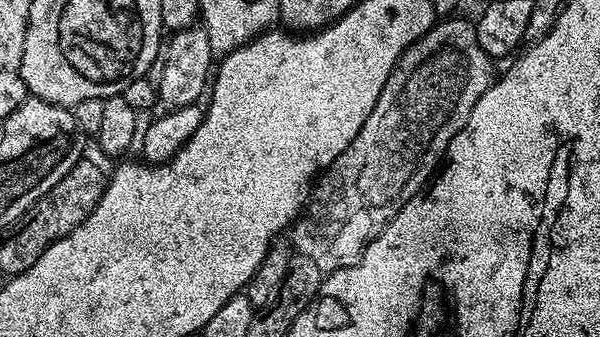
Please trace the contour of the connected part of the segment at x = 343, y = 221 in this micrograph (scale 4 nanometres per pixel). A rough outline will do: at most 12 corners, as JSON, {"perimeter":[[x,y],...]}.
{"perimeter":[[475,26],[403,51],[295,250],[352,267],[495,80]]}

